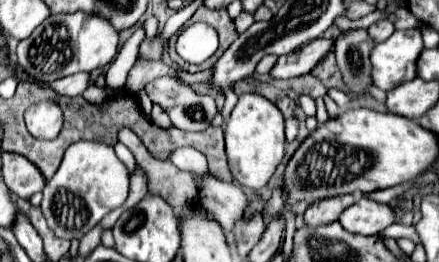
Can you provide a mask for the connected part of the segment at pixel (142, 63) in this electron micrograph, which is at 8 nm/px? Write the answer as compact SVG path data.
M136 59L136 63L132 65L130 73L128 73L128 79L124 83L124 91L130 93L130 95L136 95L138 91L144 89L144 85L160 75L172 75L176 77L174 69L160 63L160 61L146 61L146 59Z

